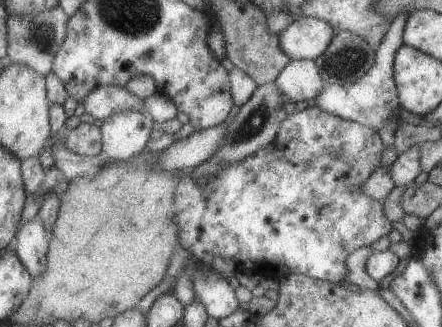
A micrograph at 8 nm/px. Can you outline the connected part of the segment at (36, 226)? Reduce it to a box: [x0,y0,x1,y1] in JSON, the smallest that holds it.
[16,218,49,279]

